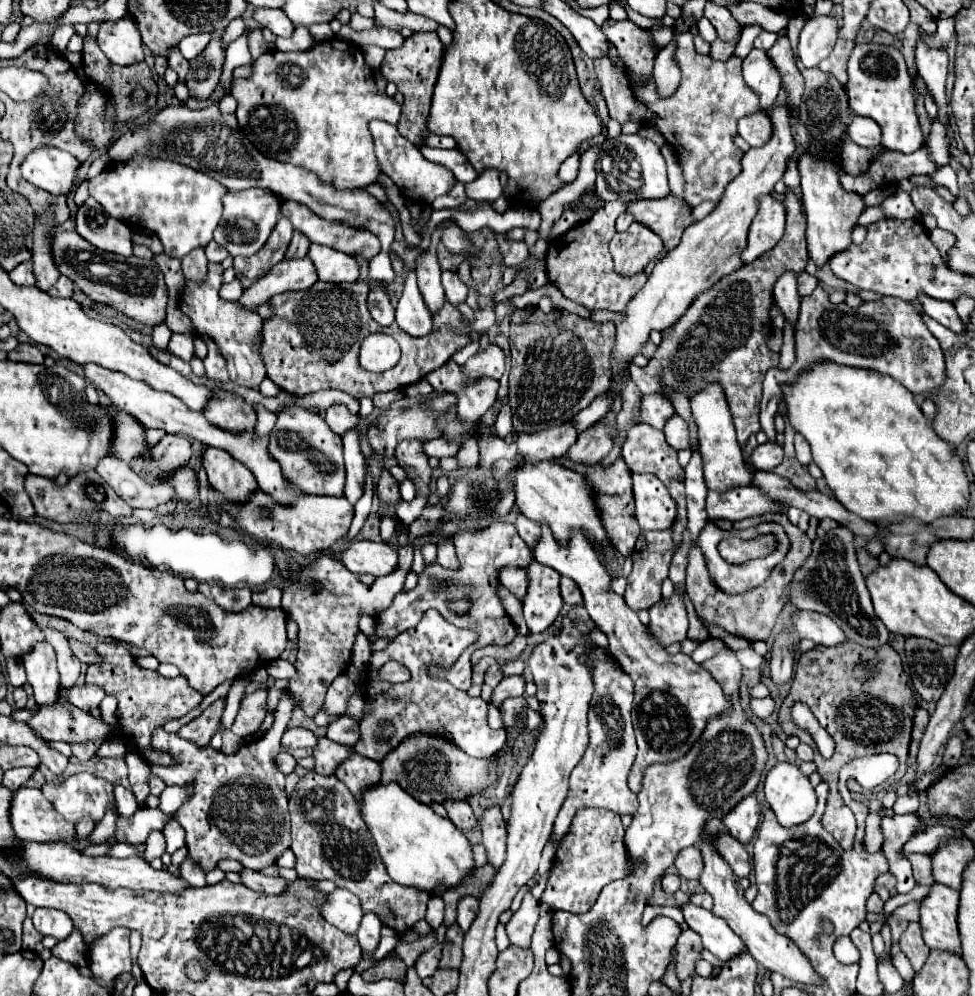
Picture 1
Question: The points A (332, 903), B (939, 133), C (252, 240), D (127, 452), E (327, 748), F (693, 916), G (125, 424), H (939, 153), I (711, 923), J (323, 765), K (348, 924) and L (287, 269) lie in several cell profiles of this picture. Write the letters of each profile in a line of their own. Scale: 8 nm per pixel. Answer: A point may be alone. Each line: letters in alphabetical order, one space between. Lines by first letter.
A K
B H
C
D G
E J
F I
L

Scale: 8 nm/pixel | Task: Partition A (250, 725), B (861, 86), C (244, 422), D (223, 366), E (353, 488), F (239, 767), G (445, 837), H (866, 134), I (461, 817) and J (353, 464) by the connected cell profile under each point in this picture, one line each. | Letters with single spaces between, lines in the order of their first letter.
A
B
C
D
E J
F
G
H
I

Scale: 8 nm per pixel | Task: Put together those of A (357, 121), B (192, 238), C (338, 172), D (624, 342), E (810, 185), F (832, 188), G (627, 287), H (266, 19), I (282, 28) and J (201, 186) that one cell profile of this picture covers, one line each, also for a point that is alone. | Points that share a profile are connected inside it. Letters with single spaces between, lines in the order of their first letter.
A C
B J
D
E F
G
H I

